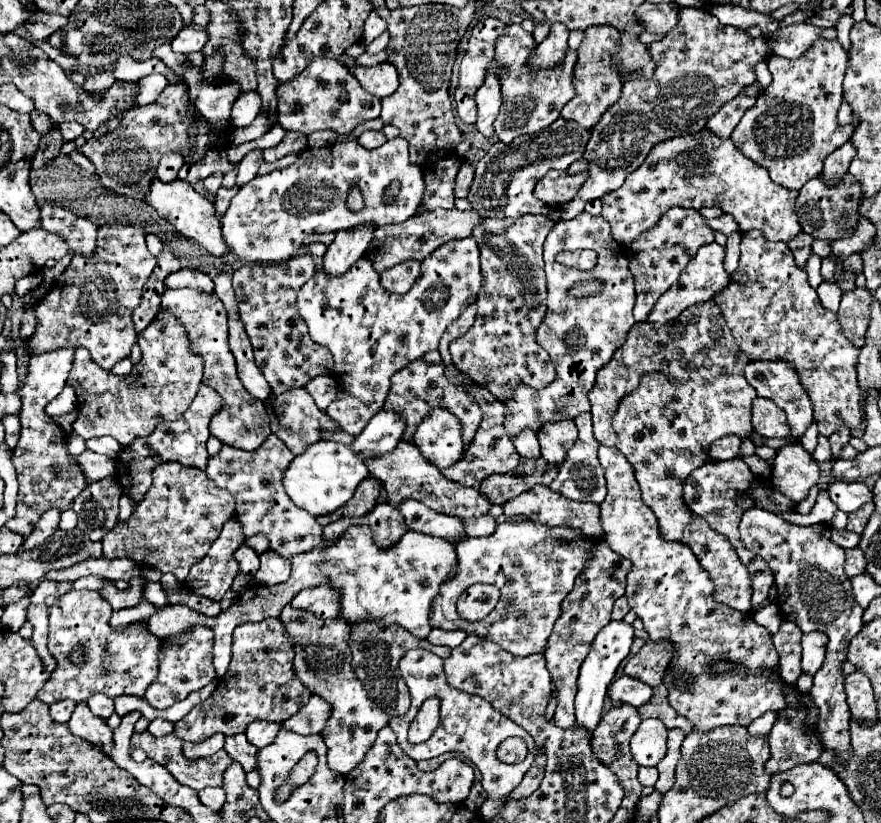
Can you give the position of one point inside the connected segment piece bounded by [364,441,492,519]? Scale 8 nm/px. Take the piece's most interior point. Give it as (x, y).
(407, 475)

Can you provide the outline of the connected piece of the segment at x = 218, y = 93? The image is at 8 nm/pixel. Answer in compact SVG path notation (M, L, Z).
M184 69L184 75L188 75L189 98L194 101L202 117L214 125L222 125L224 121L228 123L240 89L236 85L210 85L208 81L202 83L198 69Z

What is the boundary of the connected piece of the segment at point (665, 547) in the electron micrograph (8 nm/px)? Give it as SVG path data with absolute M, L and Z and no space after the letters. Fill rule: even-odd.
M600 447L598 457L606 471L606 487L608 487L608 495L600 503L600 519L602 519L602 527L606 527L606 543L610 545L612 551L632 561L632 571L628 573L628 587L626 587L628 605L644 623L644 629L648 631L652 641L670 639L678 645L678 657L672 661L664 677L672 709L678 715L692 721L694 725L692 729L698 733L708 733L714 727L734 725L734 723L750 725L754 719L758 719L766 711L778 713L780 709L784 709L786 699L782 697L782 685L768 681L766 677L760 677L762 669L778 667L778 653L772 645L772 635L752 619L752 613L734 611L726 605L718 605L712 599L714 585L708 573L700 567L694 553L686 549L686 545L682 545L680 541L666 541L662 537L652 509L640 497L640 489L634 479L634 469L624 459L624 455L618 449ZM716 659L730 659L734 663L742 663L744 667L748 667L748 677L740 679L734 675L710 673L710 663Z

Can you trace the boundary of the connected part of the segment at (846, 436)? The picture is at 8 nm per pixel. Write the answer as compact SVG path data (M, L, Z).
M842 427L838 433L830 435L828 441L830 441L830 449L832 449L832 461L834 461L840 455L840 451L844 449L844 445L850 441L850 429Z

